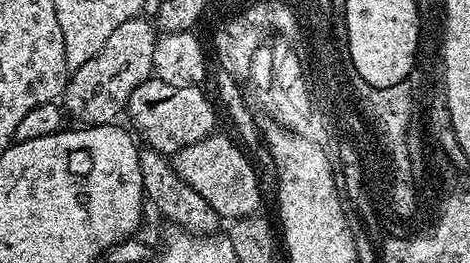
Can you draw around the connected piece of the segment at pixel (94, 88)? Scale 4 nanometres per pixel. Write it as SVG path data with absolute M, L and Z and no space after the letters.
M138 16L121 24L111 34L106 46L98 52L93 59L87 60L79 69L72 71L69 82L65 86L63 95L63 110L66 115L74 118L74 123L85 126L107 126L118 121L120 114L124 115L127 110L129 97L144 81L150 79L153 74L153 61L155 60L155 46L159 37L159 31L152 21L145 16Z

